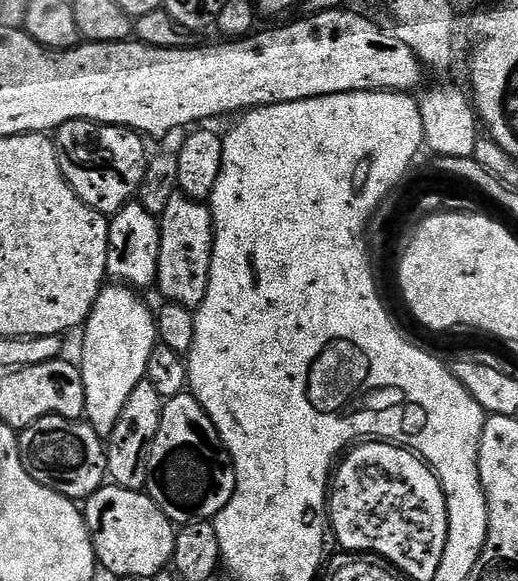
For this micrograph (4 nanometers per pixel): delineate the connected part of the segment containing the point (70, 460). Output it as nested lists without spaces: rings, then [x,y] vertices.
[[[46,417],[36,427],[20,434],[21,462],[35,483],[68,497],[74,503],[84,502],[107,481],[106,442],[84,420],[68,421]]]

